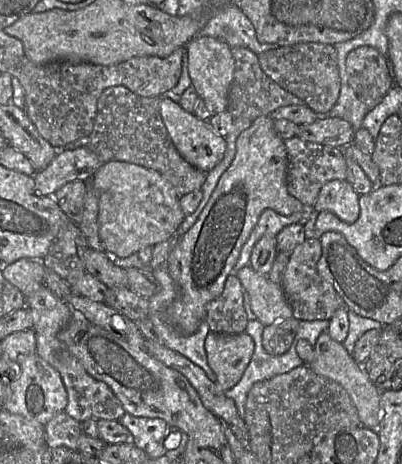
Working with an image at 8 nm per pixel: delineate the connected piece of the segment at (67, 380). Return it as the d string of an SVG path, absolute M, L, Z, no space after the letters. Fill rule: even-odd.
M42 285L26 299L35 320L36 353L60 373L66 387L68 393L66 413L79 422L88 419L119 420L123 417L126 410L114 391L105 382L92 377L58 337L74 315L69 303L57 297L46 285Z

